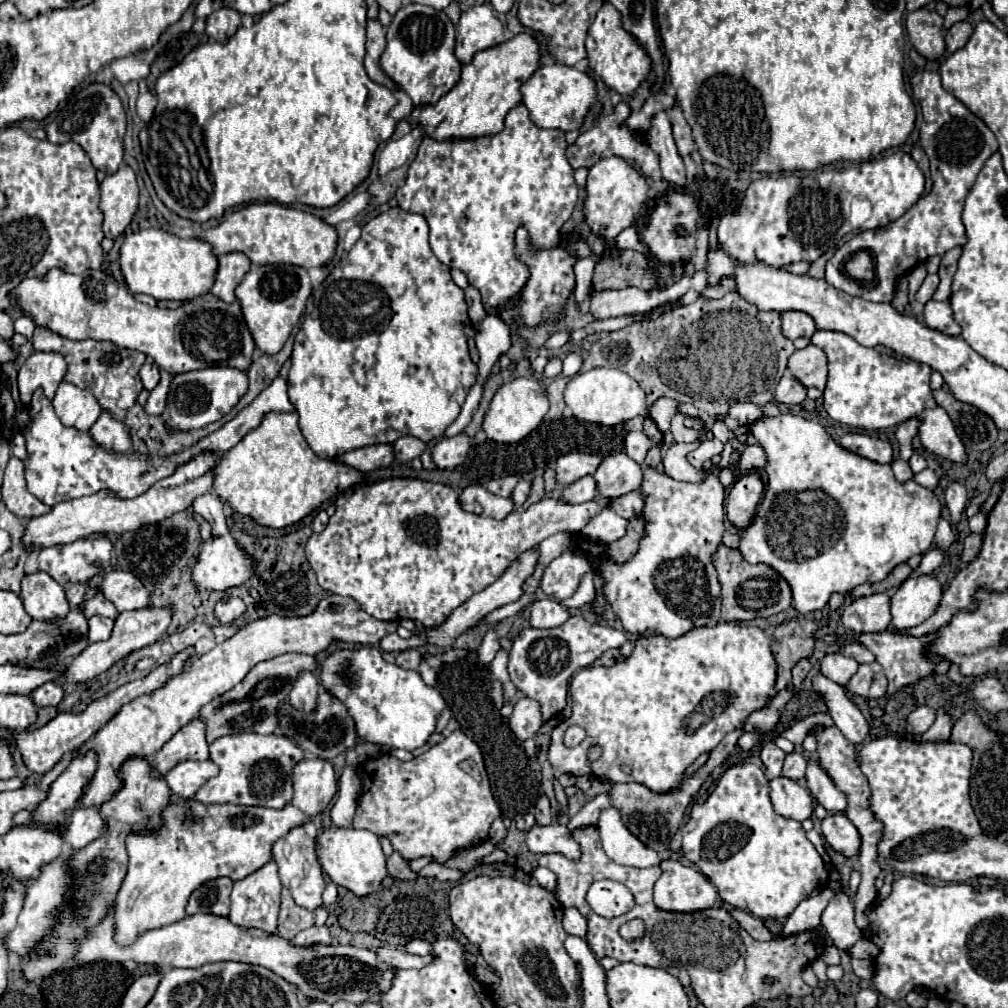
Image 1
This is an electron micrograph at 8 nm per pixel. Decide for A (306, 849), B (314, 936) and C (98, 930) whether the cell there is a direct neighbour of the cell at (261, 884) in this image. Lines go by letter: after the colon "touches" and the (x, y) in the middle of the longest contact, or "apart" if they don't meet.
A: touches (278, 871)
B: apart
C: touches (250, 927)

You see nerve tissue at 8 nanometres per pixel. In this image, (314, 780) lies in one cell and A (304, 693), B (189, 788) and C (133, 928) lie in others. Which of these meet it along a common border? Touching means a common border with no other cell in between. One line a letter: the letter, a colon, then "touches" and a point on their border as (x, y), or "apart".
A: apart
B: apart
C: touches (300, 809)

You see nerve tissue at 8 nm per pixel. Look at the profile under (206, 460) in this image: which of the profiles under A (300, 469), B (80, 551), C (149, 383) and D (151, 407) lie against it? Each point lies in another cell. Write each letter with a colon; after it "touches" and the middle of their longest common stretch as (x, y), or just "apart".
A: touches (212, 473)
B: touches (72, 541)
C: apart
D: apart

